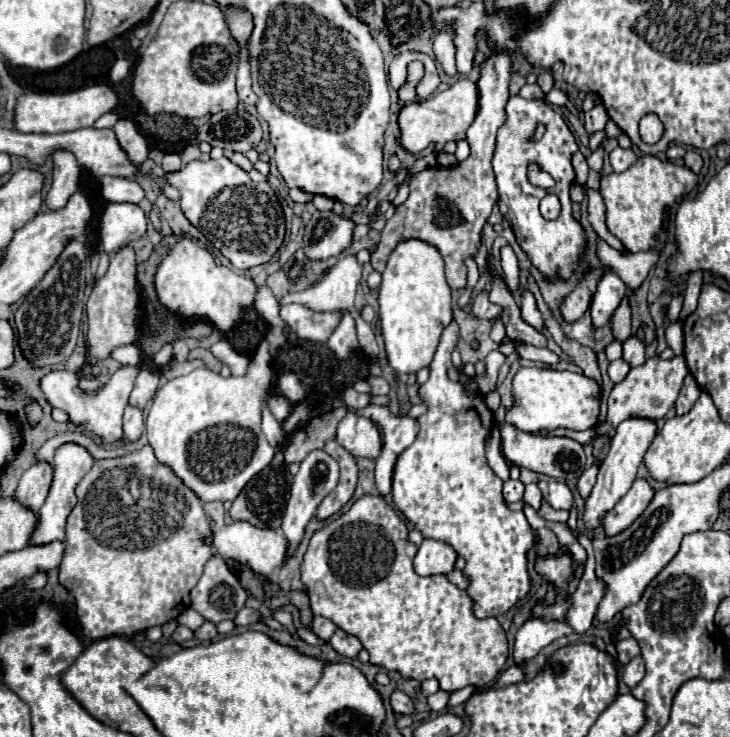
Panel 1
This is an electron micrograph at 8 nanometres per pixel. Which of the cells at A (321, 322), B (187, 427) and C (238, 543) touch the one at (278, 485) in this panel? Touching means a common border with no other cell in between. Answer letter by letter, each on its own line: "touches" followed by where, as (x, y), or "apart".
A: apart
B: touches (253, 477)
C: touches (255, 525)

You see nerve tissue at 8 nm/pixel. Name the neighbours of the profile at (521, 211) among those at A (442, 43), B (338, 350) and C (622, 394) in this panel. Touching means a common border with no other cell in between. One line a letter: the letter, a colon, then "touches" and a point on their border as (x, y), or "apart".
A: apart
B: apart
C: apart

